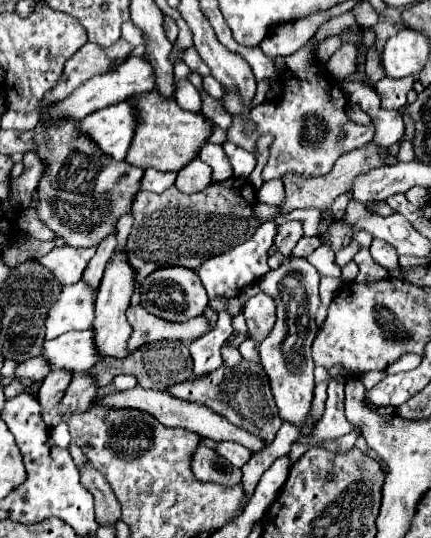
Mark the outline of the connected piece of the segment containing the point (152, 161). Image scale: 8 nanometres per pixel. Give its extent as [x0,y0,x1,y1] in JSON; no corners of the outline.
[125,92,211,172]

